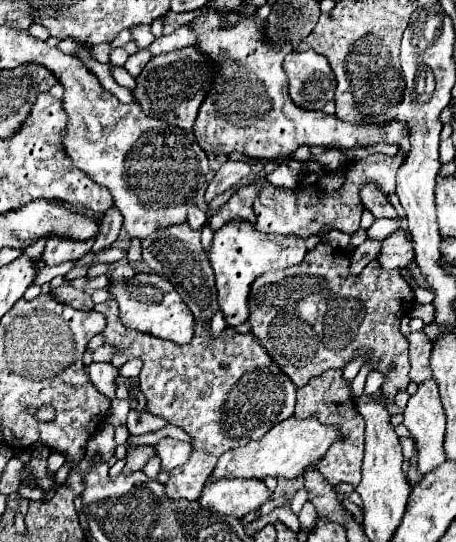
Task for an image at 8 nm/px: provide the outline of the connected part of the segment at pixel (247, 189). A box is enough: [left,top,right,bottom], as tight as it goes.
[210,179,266,231]

